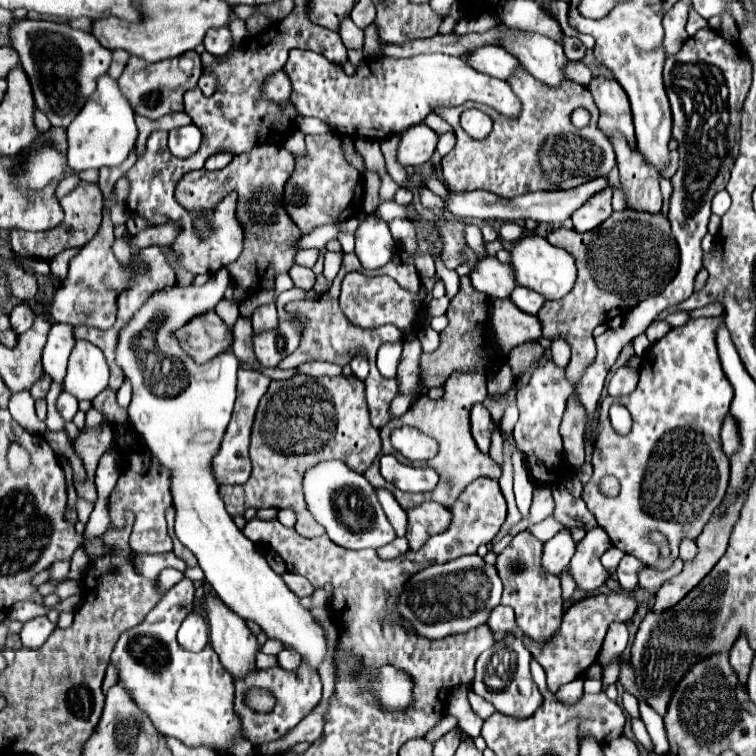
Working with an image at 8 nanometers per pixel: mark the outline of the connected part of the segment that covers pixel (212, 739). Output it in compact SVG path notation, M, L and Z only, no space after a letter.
M182 578L166 592L144 622L122 632L110 662L118 668L122 688L126 688L130 698L146 712L162 736L174 736L186 746L220 748L226 752L232 738L242 736L240 720L232 710L234 678L222 668L222 662L214 656L214 648L204 648L194 654L178 646L176 632L192 608L194 582Z

